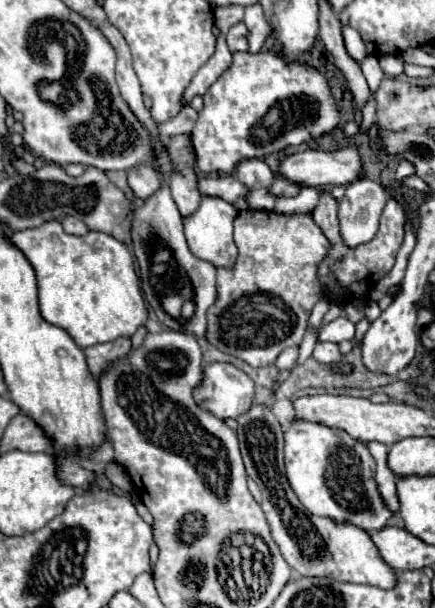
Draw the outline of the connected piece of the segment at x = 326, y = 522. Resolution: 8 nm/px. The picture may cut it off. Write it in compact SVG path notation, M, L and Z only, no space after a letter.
M256 403L244 415L240 415L236 423L236 435L240 441L250 491L262 507L272 531L272 539L276 541L286 563L304 577L332 577L336 581L392 589L392 585L396 585L396 575L380 559L376 545L364 529L352 523L338 523L330 517L316 517L298 501L284 473L282 427L274 413L266 405Z

